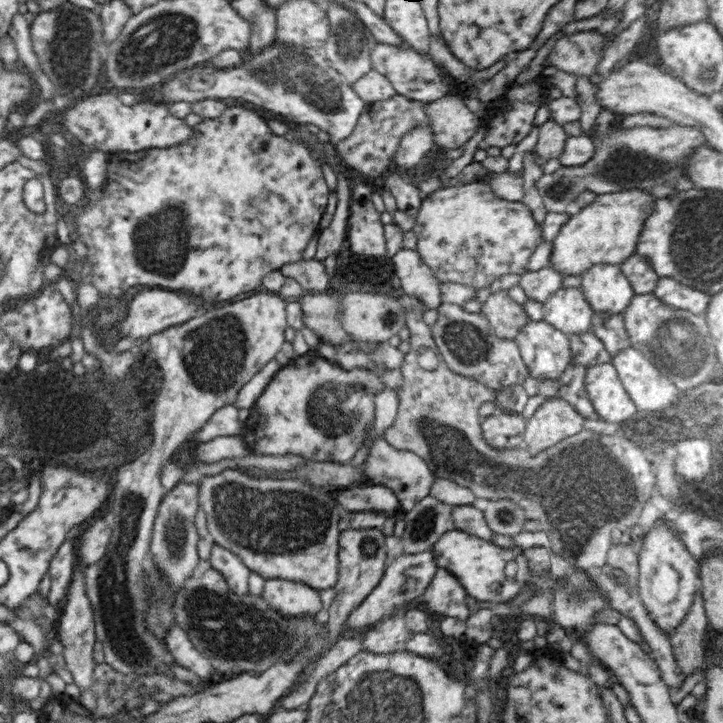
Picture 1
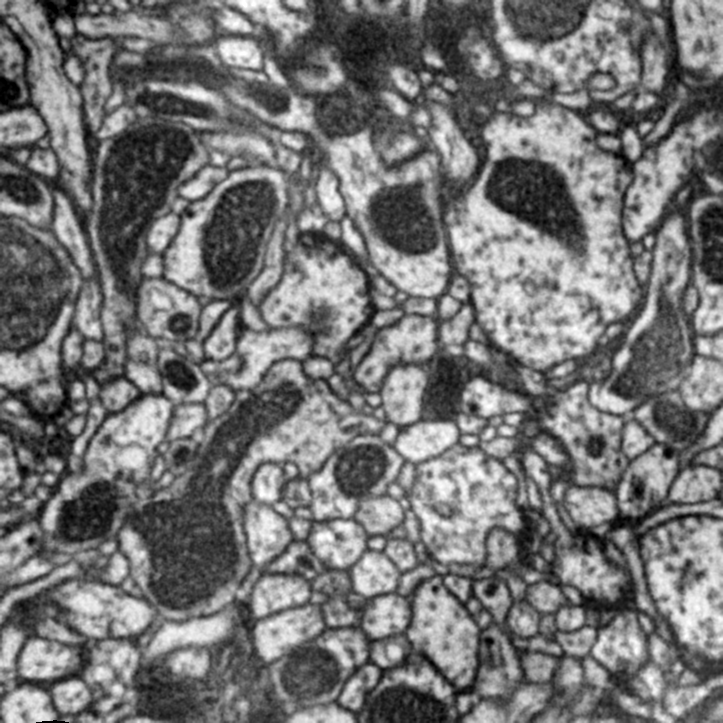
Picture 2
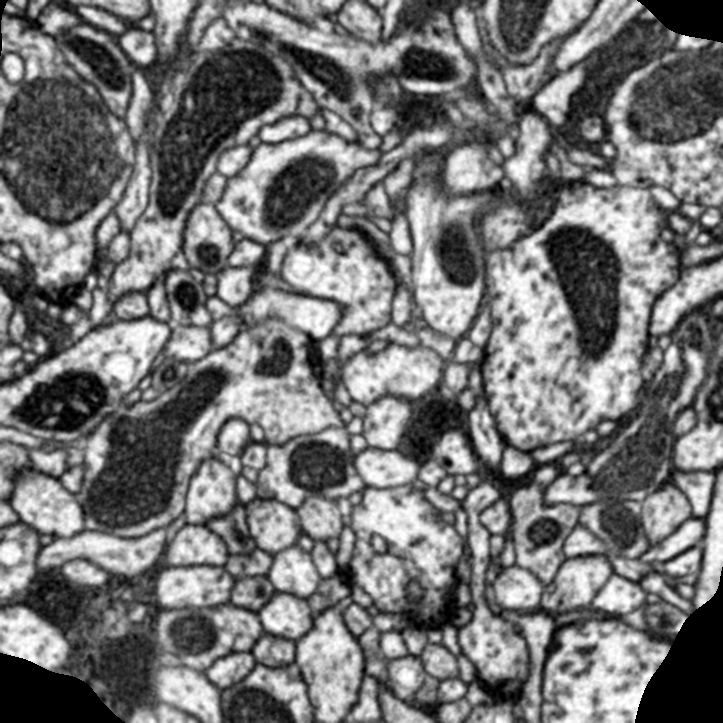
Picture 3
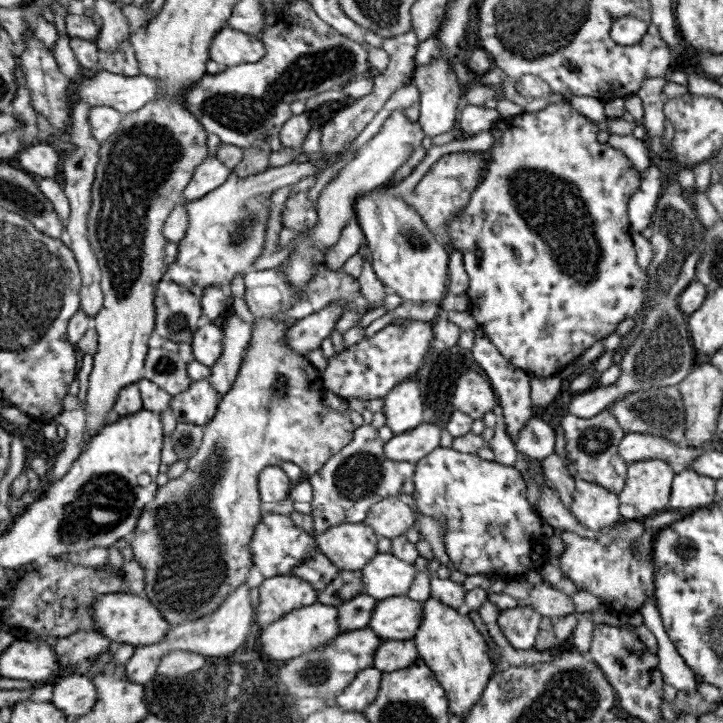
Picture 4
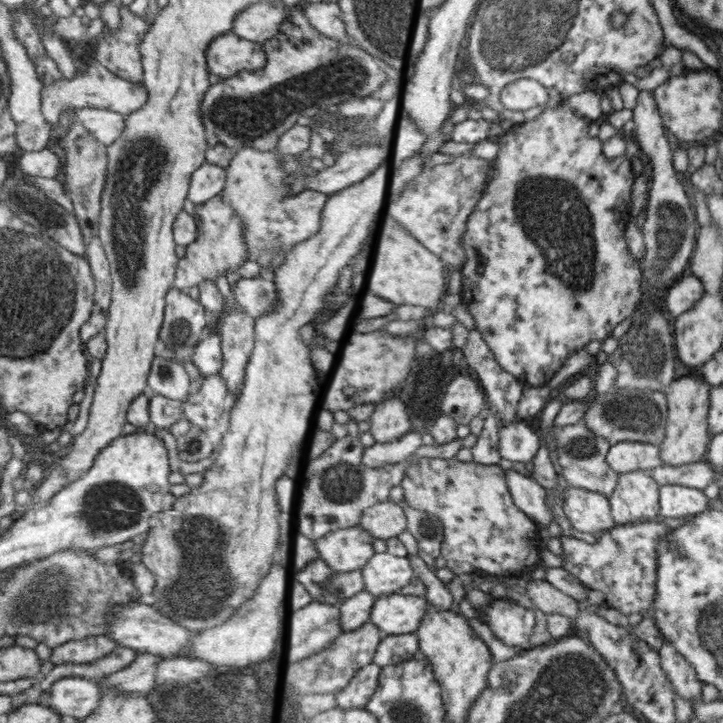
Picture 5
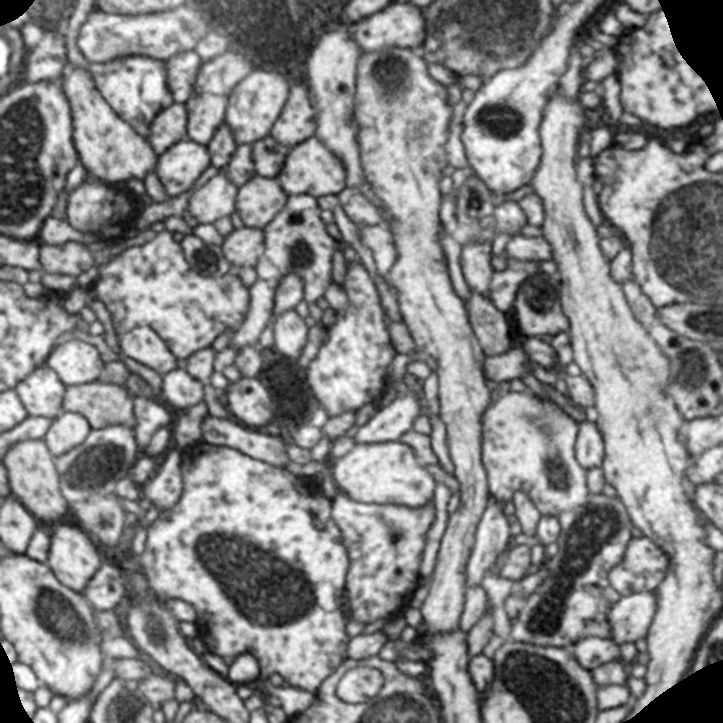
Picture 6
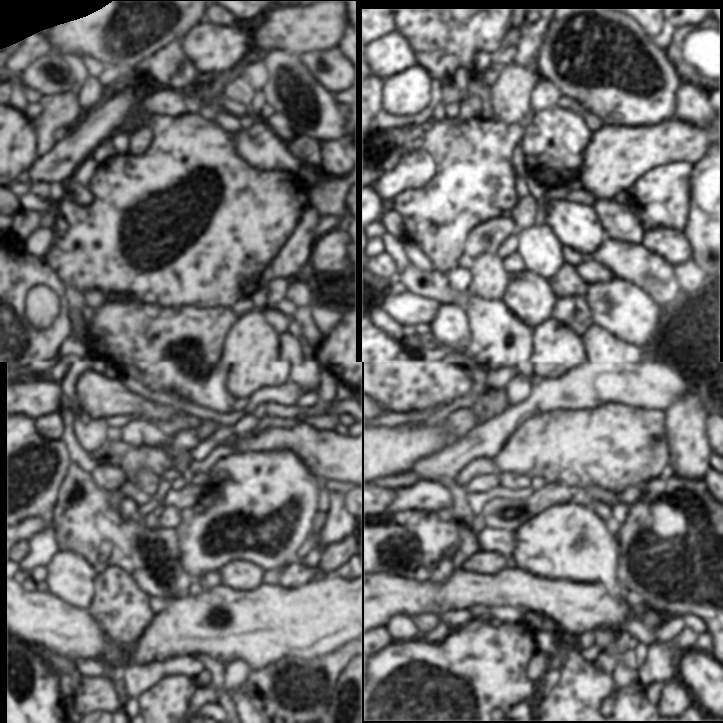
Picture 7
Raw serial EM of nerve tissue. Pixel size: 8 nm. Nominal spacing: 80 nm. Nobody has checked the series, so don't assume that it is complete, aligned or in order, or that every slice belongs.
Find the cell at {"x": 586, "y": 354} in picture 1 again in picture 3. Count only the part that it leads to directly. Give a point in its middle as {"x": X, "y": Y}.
{"x": 259, "y": 563}

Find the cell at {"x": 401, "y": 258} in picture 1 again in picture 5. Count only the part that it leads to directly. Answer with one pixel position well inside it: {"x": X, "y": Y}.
{"x": 383, "y": 454}

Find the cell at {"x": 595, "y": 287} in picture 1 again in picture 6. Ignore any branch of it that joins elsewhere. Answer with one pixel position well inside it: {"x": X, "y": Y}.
{"x": 178, "y": 168}

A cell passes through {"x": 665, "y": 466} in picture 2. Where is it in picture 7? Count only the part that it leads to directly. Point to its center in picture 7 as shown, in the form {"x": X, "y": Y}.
{"x": 385, "y": 56}

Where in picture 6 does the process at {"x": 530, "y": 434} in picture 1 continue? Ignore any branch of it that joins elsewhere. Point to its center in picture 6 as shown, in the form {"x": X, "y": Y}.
{"x": 309, "y": 167}

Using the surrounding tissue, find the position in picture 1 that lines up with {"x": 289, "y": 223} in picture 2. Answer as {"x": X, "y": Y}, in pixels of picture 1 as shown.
{"x": 246, "y": 463}

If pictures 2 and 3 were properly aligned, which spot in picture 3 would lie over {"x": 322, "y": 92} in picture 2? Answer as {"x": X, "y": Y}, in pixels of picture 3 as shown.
{"x": 423, "y": 89}

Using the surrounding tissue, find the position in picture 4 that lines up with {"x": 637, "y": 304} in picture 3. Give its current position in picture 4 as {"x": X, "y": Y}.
{"x": 608, "y": 214}

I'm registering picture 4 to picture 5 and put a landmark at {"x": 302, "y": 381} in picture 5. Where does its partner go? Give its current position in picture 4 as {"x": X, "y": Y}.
{"x": 292, "y": 371}

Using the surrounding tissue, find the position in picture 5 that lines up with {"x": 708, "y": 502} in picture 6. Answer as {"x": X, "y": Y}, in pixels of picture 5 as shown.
{"x": 133, "y": 66}

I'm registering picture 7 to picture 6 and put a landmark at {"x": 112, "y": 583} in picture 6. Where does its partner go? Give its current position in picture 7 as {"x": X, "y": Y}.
{"x": 176, "y": 79}

